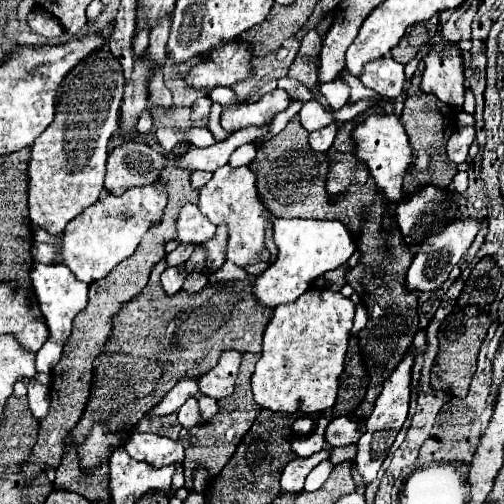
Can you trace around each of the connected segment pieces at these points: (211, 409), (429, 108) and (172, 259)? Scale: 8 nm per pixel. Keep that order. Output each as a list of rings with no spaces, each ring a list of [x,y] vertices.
[[[200,396],[198,398],[198,404],[200,404],[200,414],[202,414],[202,420],[206,422],[206,418],[214,416],[218,412],[218,406],[216,406],[216,400],[212,400],[210,396]]]
[[[422,62],[406,90],[406,102],[404,102],[404,110],[402,110],[402,124],[406,128],[408,134],[408,142],[412,146],[412,156],[414,162],[410,166],[412,172],[408,172],[404,176],[404,184],[402,184],[402,198],[410,198],[414,196],[420,188],[424,186],[438,186],[438,188],[448,188],[454,174],[458,172],[456,164],[448,160],[446,156],[446,142],[448,138],[456,132],[456,110],[452,106],[446,106],[444,102],[438,102],[438,98],[424,94],[418,84],[420,84],[420,70],[422,70]]]
[[[180,244],[174,252],[170,252],[168,256],[166,256],[166,262],[168,262],[168,266],[180,266],[180,264],[184,264],[190,256],[192,256],[192,252],[194,252],[194,248],[196,246],[192,246],[192,244]]]

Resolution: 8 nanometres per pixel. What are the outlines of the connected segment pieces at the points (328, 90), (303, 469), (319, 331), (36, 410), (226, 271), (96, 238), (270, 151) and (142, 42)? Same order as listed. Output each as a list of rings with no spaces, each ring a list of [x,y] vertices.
[[[340,78],[332,80],[330,84],[322,84],[320,92],[326,96],[326,100],[334,108],[334,112],[338,112],[348,102],[348,96],[350,96],[350,88]]]
[[[324,448],[322,452],[306,458],[306,460],[302,460],[302,458],[292,460],[292,462],[284,468],[284,472],[282,472],[282,492],[302,492],[304,480],[306,480],[306,476],[310,474],[310,470],[312,470],[316,464],[320,464],[322,460],[326,460],[328,454],[330,454],[328,448]]]
[[[314,288],[296,302],[282,304],[264,332],[262,356],[252,374],[254,402],[272,412],[318,414],[334,406],[338,378],[344,370],[354,304],[340,292]]]
[[[34,378],[26,384],[28,386],[28,400],[30,400],[30,410],[36,420],[42,420],[48,414],[50,408],[50,396],[48,396],[48,386],[38,384]]]
[[[224,264],[220,270],[216,272],[210,272],[210,280],[246,280],[248,274],[246,270],[238,268],[236,264]]]
[[[156,180],[144,188],[132,188],[120,196],[108,194],[106,198],[98,200],[90,208],[86,208],[82,216],[68,222],[62,238],[50,238],[50,234],[38,230],[34,240],[58,242],[62,248],[62,264],[70,266],[70,270],[82,282],[90,284],[94,280],[108,276],[116,264],[120,264],[122,260],[134,254],[146,230],[156,226],[162,220],[166,202],[168,202],[166,186],[162,186],[160,180]]]
[[[294,116],[288,126],[272,136],[266,142],[256,144],[258,154],[250,162],[250,170],[256,174],[258,196],[266,210],[270,210],[276,218],[306,218],[306,220],[340,220],[352,234],[356,234],[362,226],[362,214],[372,206],[378,190],[372,182],[366,186],[358,186],[358,190],[350,190],[350,194],[342,194],[338,202],[330,202],[326,198],[326,170],[328,170],[328,154],[314,152],[308,146],[308,132],[302,128],[298,116]]]
[[[142,28],[142,30],[136,30],[136,36],[134,36],[134,40],[132,40],[132,48],[134,48],[134,54],[138,56],[142,56],[144,52],[146,52],[146,48],[148,48],[148,28]]]

